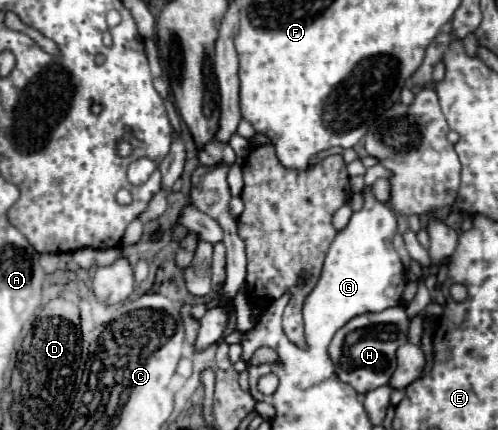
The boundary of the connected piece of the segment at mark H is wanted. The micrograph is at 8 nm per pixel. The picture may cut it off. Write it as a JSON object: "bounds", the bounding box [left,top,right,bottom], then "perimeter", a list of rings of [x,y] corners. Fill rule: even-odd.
{"bounds":[328,305,408,393],"perimeter":[[[404,305],[390,307],[380,313],[364,313],[350,319],[332,339],[328,355],[336,367],[336,375],[350,383],[358,393],[386,385],[396,369],[396,349],[408,341],[408,317]]]}

